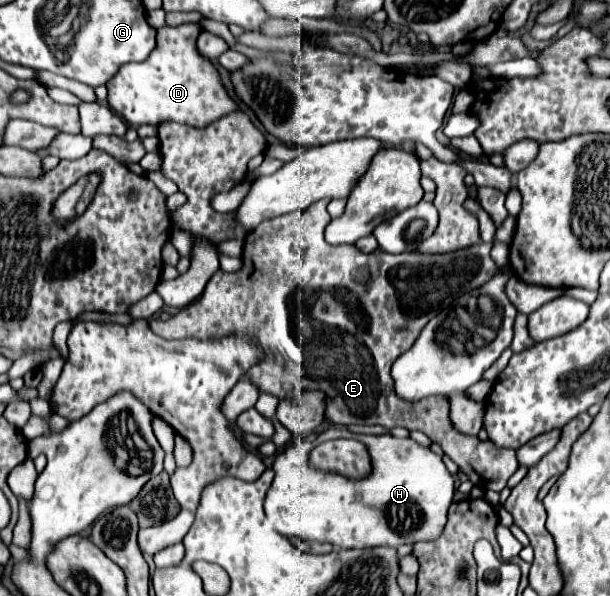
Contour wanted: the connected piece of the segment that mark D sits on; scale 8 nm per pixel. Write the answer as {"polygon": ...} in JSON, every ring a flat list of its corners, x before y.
{"polygon":[[198,23,162,27,156,37,152,55,142,63,126,63,106,83,110,107,130,125,160,125,164,121,204,127,216,117,236,111,238,105,224,91,218,71,196,51,196,37,202,27]]}

